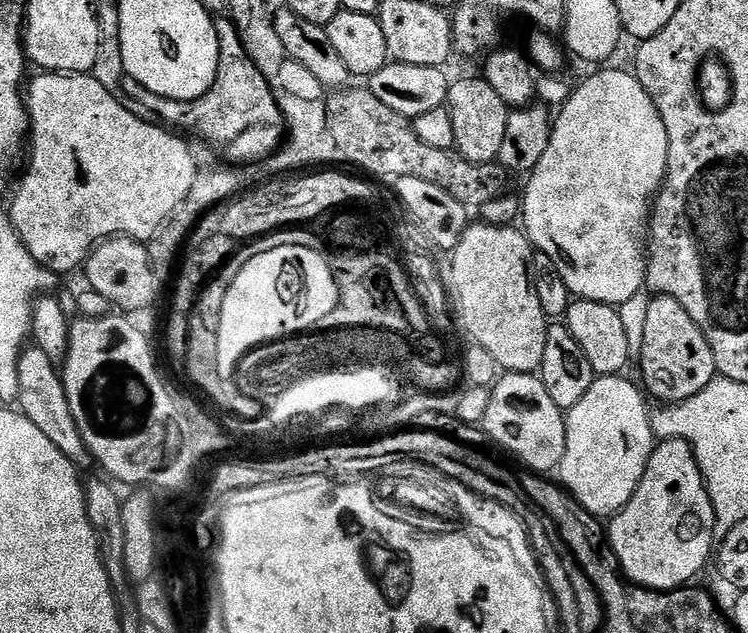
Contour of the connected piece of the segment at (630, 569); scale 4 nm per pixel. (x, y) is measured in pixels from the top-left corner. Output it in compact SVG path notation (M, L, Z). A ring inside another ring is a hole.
M662 440L653 447L650 454L650 462L646 466L646 470L642 474L642 482L638 482L638 486L634 490L634 494L630 498L630 502L626 502L626 506L622 511L616 513L607 521L606 531L608 533L608 543L612 545L616 552L616 559L620 561L620 567L623 575L629 581L635 582L642 588L655 588L657 590L671 590L674 588L682 588L693 583L692 580L700 571L703 570L714 556L714 542L712 546L712 539L718 536L716 526L716 515L714 514L714 506L710 502L710 494L704 485L702 478L702 470L698 466L698 462L694 458L694 450L684 440Z

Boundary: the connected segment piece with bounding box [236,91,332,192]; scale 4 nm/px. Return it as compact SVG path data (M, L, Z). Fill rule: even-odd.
M285 91L277 93L277 101L287 138L279 150L266 159L257 160L254 164L236 166L236 189L241 192L259 185L261 182L289 175L293 173L290 171L302 166L327 165L329 162L324 156L332 160L328 152L324 152L324 137L328 134L328 107L325 101L304 100L301 97L291 96L291 93ZM280 174L282 175L278 176Z

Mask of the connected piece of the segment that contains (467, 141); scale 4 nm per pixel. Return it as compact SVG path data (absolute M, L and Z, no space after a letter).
M483 78L476 80L453 79L448 86L447 110L454 125L455 149L475 164L494 164L500 159L502 141L506 138L509 107L502 102L494 86Z

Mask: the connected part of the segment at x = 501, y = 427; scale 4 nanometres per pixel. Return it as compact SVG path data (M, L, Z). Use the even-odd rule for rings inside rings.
M504 372L492 384L490 406L482 421L482 428L496 444L513 452L533 473L555 473L566 450L565 413L546 394L546 386L539 375L531 372Z

